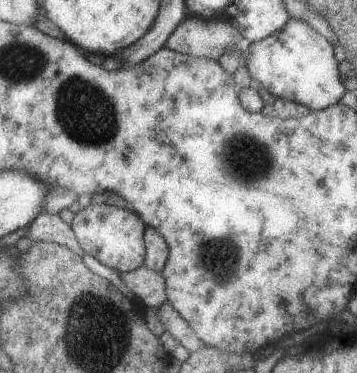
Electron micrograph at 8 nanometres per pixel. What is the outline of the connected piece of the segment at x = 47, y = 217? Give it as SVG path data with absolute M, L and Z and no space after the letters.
M41 212L32 222L26 237L32 241L46 241L67 246L81 257L85 253L74 227L68 224L58 213Z

